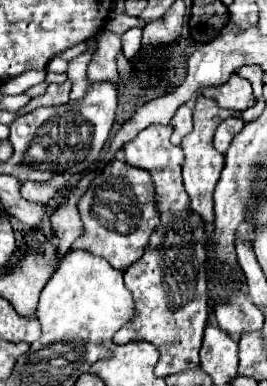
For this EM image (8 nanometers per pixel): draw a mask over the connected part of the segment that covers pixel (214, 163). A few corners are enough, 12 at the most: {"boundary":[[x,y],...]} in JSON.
{"boundary":[[196,98],[194,130],[182,140],[184,188],[192,210],[214,220],[214,188],[224,156],[216,126],[232,116]]}

